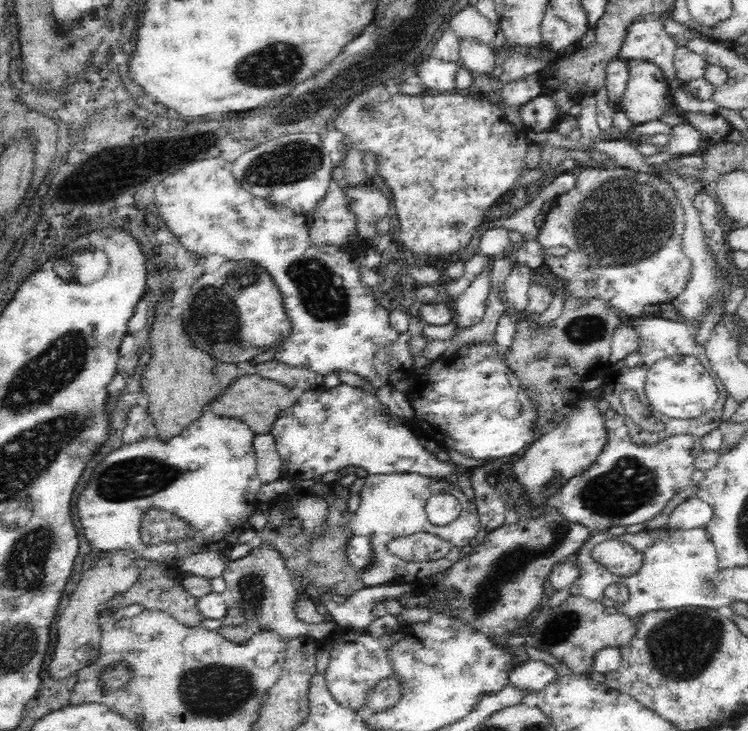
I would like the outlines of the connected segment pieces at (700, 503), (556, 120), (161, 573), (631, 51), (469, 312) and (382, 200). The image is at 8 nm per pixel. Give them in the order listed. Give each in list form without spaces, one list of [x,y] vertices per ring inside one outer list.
[[[694,495],[674,508],[674,512],[670,514],[670,520],[666,526],[680,530],[706,529],[714,514],[710,504]]]
[[[542,94],[529,100],[519,111],[525,128],[538,133],[552,131],[566,116],[566,111],[558,108],[554,97]]]
[[[138,558],[140,565],[140,580],[118,596],[112,597],[110,602],[104,602],[107,610],[114,610],[127,604],[139,604],[144,609],[160,609],[166,611],[180,621],[180,624],[189,627],[200,627],[203,623],[204,615],[198,608],[199,598],[190,594],[180,584],[180,570],[177,568],[176,561],[156,562],[144,558]]]
[[[651,16],[638,20],[628,28],[628,36],[624,39],[619,59],[655,64],[667,79],[678,79],[674,56],[679,47],[664,29],[662,20],[654,20]]]
[[[495,258],[482,269],[482,272],[468,285],[468,288],[452,304],[454,318],[452,322],[457,327],[471,327],[483,319],[488,294],[490,294],[490,278],[492,278],[492,264]]]
[[[380,182],[348,187],[346,195],[352,205],[352,211],[358,217],[355,234],[360,239],[371,240],[377,235],[376,223],[383,216],[389,215],[392,196]]]

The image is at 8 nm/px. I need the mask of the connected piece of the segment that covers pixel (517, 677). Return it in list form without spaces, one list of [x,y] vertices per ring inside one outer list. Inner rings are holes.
[[[530,660],[530,662],[524,662],[522,666],[512,670],[510,684],[540,692],[556,678],[558,678],[558,670],[554,666],[540,662],[540,660]]]

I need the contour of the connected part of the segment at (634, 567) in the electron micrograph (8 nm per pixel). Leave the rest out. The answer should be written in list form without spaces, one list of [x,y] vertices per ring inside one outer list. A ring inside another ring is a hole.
[[[605,540],[592,548],[592,558],[611,573],[626,577],[635,573],[643,563],[640,550],[619,540]]]

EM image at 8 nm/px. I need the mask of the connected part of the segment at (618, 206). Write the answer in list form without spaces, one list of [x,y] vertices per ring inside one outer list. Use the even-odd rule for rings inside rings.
[[[586,164],[579,167],[576,171],[576,183],[574,188],[557,196],[553,203],[546,208],[545,220],[542,227],[539,228],[537,236],[538,242],[544,250],[548,248],[566,248],[568,250],[563,256],[554,256],[551,253],[544,254],[543,264],[548,267],[553,275],[559,276],[561,279],[568,279],[566,292],[574,298],[596,298],[604,299],[606,303],[616,307],[625,317],[626,321],[616,327],[611,338],[611,356],[610,364],[617,363],[622,360],[627,354],[639,347],[639,336],[633,326],[628,324],[627,319],[644,316],[644,306],[648,304],[662,304],[671,302],[681,292],[684,292],[690,276],[692,276],[692,259],[683,251],[683,234],[686,228],[685,210],[680,200],[676,197],[676,192],[672,183],[665,181],[662,177],[644,172],[635,171],[628,167],[614,167],[608,169],[606,166]]]

